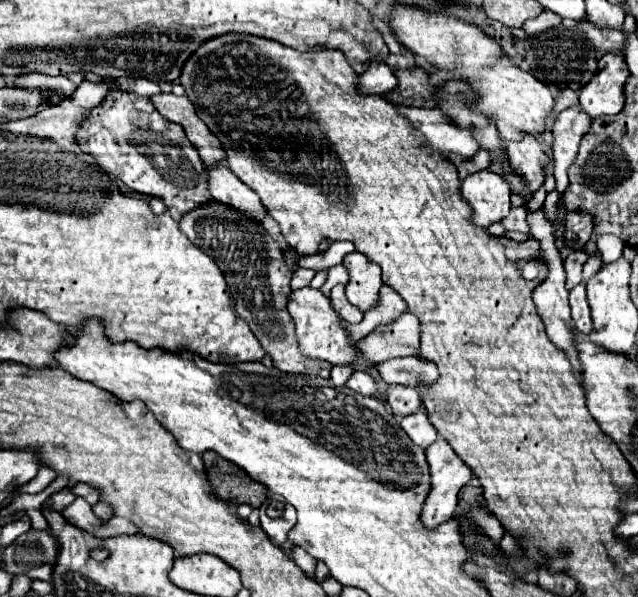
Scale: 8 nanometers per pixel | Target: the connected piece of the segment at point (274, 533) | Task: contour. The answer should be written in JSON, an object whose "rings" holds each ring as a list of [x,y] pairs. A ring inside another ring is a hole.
{"rings":[[[263,504],[263,506],[259,508],[259,512],[261,512],[261,528],[267,532],[269,540],[271,540],[275,546],[283,548],[283,550],[291,550],[291,546],[287,544],[287,534],[289,534],[289,530],[291,530],[291,528],[295,526],[295,522],[297,522],[297,518],[295,518],[295,508],[289,506],[289,504],[285,504],[285,510],[283,510],[283,516],[281,516],[281,518],[271,518],[271,516],[267,514],[267,504]]]}

